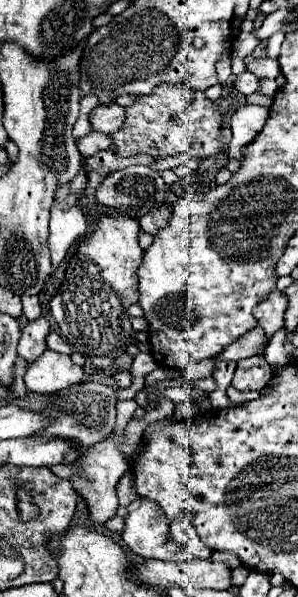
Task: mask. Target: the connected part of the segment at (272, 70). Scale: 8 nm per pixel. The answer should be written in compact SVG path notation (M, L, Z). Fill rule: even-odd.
M249 57L249 71L253 71L259 79L265 79L263 81L263 95L271 95L273 97L273 93L277 91L275 77L281 73L277 59L271 59L271 57L263 57L263 59Z

